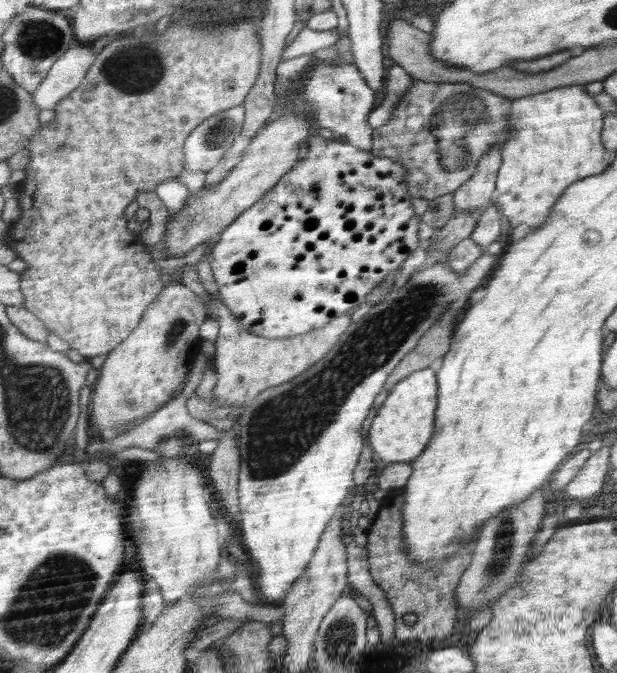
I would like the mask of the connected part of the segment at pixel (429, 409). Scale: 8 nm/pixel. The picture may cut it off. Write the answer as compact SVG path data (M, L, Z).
M426 369L410 374L394 386L377 410L369 429L370 446L375 460L390 463L418 458L427 448L435 432L437 407L436 372Z

